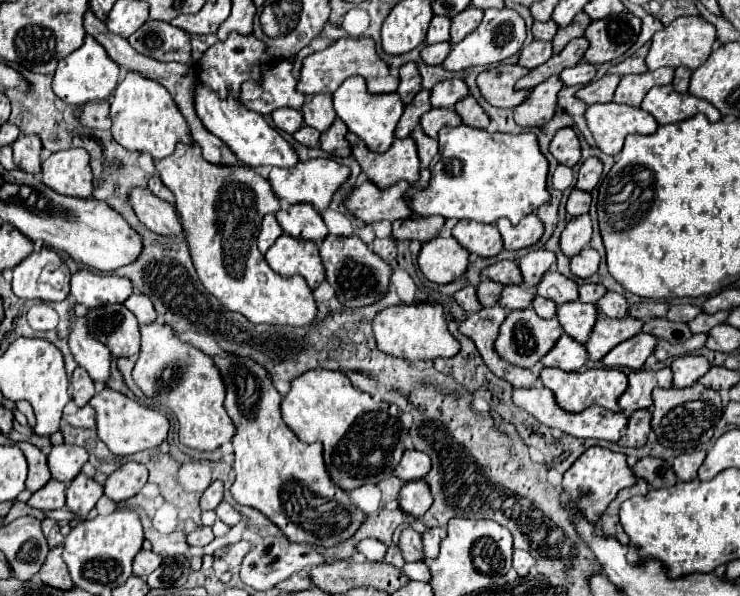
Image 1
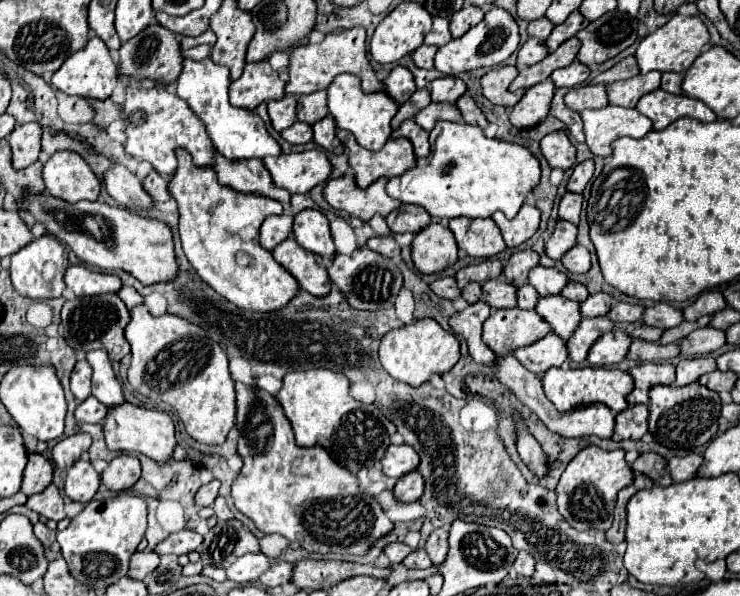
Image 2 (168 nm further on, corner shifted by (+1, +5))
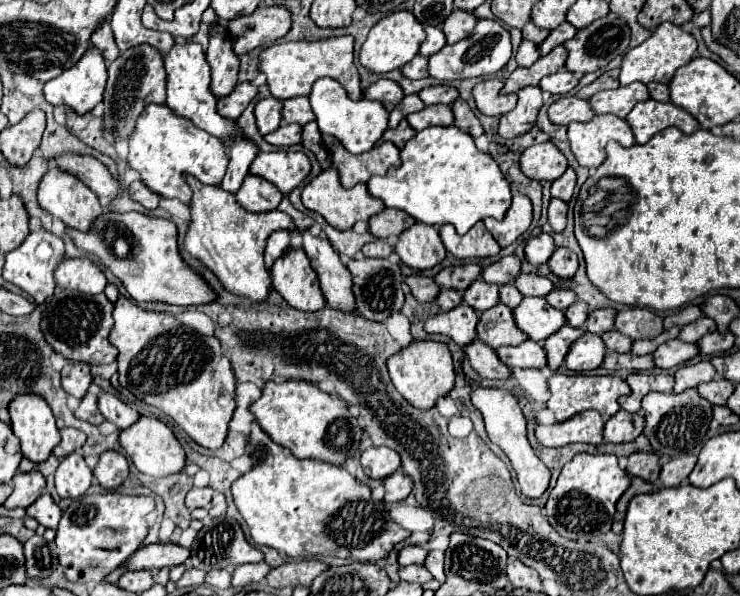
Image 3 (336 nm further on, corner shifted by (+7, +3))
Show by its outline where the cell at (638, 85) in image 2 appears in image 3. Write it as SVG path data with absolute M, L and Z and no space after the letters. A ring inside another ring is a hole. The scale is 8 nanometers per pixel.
M631 84L615 90L603 90L589 98L589 106L595 114L615 114L619 118L627 118L635 104L649 100L649 92L645 84Z

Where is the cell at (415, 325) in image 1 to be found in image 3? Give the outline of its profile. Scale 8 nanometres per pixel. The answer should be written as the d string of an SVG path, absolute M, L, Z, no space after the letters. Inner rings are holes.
M411 342L409 348L403 348L399 354L387 360L387 368L397 392L417 410L431 410L437 400L447 396L455 386L451 352L441 342Z

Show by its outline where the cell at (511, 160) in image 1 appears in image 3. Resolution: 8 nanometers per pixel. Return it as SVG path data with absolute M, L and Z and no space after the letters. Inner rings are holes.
M431 126L421 132L417 132L401 150L399 154L401 166L389 168L385 176L375 176L367 182L367 190L373 198L379 198L385 208L403 210L409 216L413 216L417 222L429 224L429 226L443 226L453 224L459 234L467 234L471 226L487 216L501 220L511 206L511 186L505 174L499 170L497 162L475 148L473 138L459 130L457 126Z

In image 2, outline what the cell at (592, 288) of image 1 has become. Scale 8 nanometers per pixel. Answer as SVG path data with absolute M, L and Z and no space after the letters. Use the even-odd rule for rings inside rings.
M569 282L569 284L561 290L561 296L569 298L569 300L575 300L575 302L587 300L587 298L583 298L583 294L589 294L589 290L587 290L585 284L579 284L579 282ZM567 294L573 294L573 296L567 296Z

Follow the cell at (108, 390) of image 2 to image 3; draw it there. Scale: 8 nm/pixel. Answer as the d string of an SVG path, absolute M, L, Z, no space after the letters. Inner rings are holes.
M99 392L99 410L105 416L105 420L115 424L119 430L129 428L133 422L139 420L137 410L129 408L125 402L121 402L119 398L113 398L107 392Z

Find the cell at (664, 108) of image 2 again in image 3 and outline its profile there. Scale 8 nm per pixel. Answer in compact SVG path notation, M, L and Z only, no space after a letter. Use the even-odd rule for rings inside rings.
M647 100L647 102L639 102L627 116L627 122L633 130L635 136L635 144L645 144L651 136L655 136L657 132L675 126L679 128L683 134L693 134L695 130L699 130L697 120L693 116L689 116L683 108L667 102L657 102L657 100Z

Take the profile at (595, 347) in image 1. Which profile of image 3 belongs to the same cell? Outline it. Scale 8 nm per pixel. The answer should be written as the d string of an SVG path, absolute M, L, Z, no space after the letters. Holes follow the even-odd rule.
M565 324L543 342L543 348L547 352L547 366L551 370L557 370L561 366L563 358L567 356L567 350L569 350L573 338L579 338L579 334L583 334L581 328L571 328L571 326Z

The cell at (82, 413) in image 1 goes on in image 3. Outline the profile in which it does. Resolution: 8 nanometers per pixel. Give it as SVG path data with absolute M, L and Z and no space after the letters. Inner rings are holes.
M87 392L83 398L81 398L81 406L75 410L75 416L81 418L81 420L87 420L95 426L99 426L105 418L103 414L99 414L99 408L97 408L97 396L93 392Z

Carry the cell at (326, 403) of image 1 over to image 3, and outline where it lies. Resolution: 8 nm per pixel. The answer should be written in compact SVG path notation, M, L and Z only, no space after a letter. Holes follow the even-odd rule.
M303 380L265 382L261 398L255 400L249 410L271 440L289 448L297 458L315 458L339 466L343 458L353 458L363 434L357 418L349 414L343 400L335 400L315 384Z

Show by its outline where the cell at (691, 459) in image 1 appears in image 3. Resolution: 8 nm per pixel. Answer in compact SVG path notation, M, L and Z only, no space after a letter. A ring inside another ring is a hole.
M685 454L685 456L679 456L675 460L669 460L663 468L661 468L661 484L665 488L671 488L671 486L679 486L679 484L685 484L687 482L687 476L691 474L691 470L695 468L697 464L697 456L693 454Z

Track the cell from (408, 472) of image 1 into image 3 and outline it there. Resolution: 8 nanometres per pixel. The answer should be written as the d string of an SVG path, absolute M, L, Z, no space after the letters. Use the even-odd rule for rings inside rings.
M377 446L369 448L361 454L361 466L369 478L387 478L399 468L399 456L395 456L395 450Z

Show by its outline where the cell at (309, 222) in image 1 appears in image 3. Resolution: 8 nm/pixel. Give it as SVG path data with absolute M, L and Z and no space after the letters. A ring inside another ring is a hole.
M303 232L303 250L311 258L311 266L319 276L321 292L329 308L335 308L343 314L357 314L355 296L353 296L353 276L347 272L347 266L341 264L339 254L327 240Z

